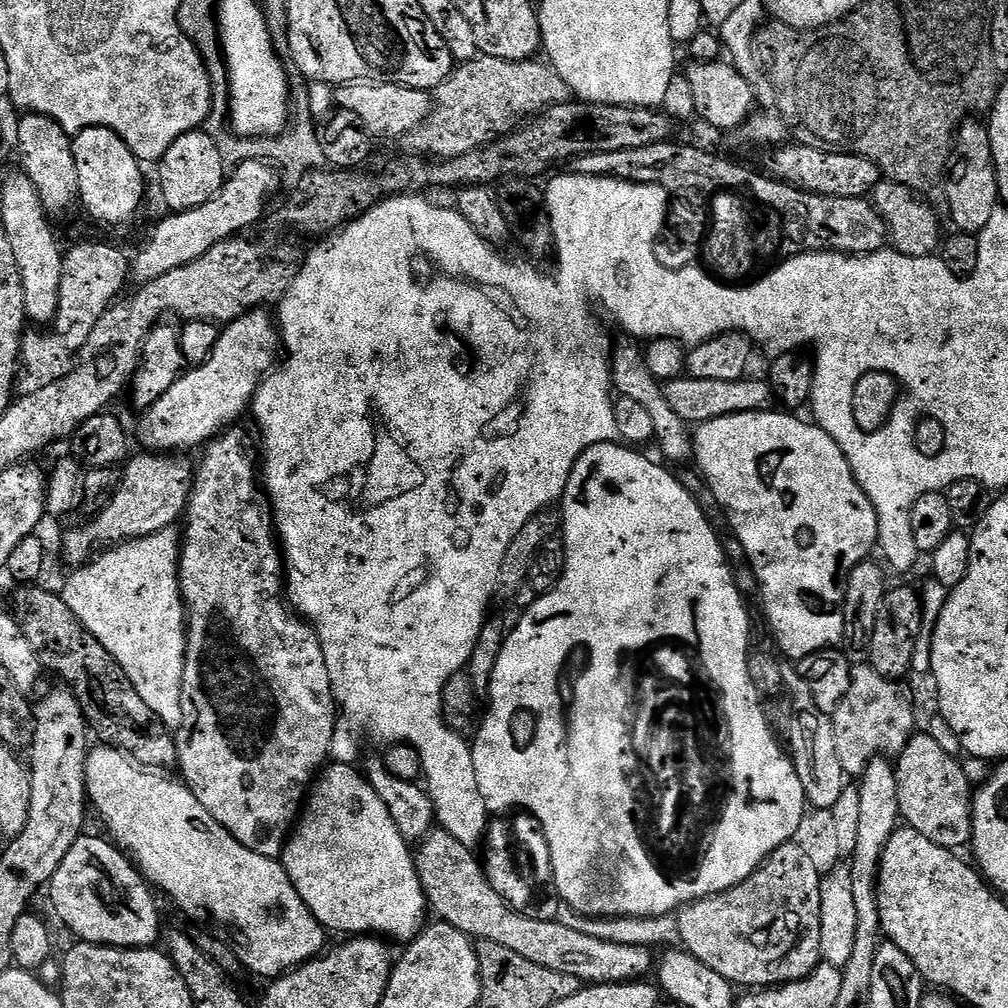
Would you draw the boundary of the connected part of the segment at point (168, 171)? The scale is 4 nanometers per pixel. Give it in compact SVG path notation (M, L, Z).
M202 130L182 134L166 150L166 154L158 161L160 168L160 192L169 204L172 212L182 212L186 208L197 208L206 203L223 186L226 169L222 162L222 154L218 154L218 146L214 138L210 138Z

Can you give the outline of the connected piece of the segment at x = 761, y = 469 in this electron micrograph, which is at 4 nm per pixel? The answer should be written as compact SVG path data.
M773 410L770 412L747 412L746 414L730 414L722 418L714 418L710 422L699 425L694 432L694 464L700 467L700 472L704 475L704 480L708 483L708 488L712 491L712 496L728 511L728 520L732 523L731 531L742 542L744 555L750 562L754 574L760 583L759 599L764 600L764 612L768 615L767 627L774 637L774 644L779 647L786 655L789 661L799 662L816 652L822 652L839 645L844 639L844 581L848 579L848 571L869 559L877 547L876 539L878 538L878 514L874 514L874 506L870 498L858 486L854 474L850 470L850 462L846 454L814 422L807 419L799 420L799 415L789 414L784 410Z

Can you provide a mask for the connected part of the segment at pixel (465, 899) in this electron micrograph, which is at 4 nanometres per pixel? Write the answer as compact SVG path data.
M433 827L415 849L414 859L427 907L431 911L433 908L443 923L462 930L471 936L473 941L498 942L498 946L506 946L509 950L514 950L514 954L522 954L522 958L528 959L529 962L538 962L538 966L546 966L546 970L558 970L558 974L570 974L570 978L578 978L588 986L640 982L647 977L644 975L651 968L653 971L654 952L651 947L602 941L601 938L590 937L589 934L564 926L557 918L539 920L536 916L527 916L529 914L527 911L511 908L502 898L502 894L498 894L498 890L490 886L488 876L484 873L484 865L478 859L477 853L462 842L458 842L458 838L454 838L454 834L450 834L444 828Z

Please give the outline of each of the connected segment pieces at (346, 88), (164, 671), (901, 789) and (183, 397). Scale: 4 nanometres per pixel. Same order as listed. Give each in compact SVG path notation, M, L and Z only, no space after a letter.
M359 80L356 84L341 84L335 89L336 108L341 112L354 114L358 122L367 130L373 141L396 140L413 132L419 124L427 120L434 107L434 96L423 88L411 88L401 84L382 84Z
M175 527L163 528L149 536L127 541L101 551L91 562L77 567L76 572L64 584L62 595L66 606L77 614L86 615L90 634L110 650L110 654L126 670L134 690L142 694L142 702L158 714L169 730L183 725L186 720L184 703L184 649L188 646L186 609L180 594L180 550L182 536Z
M920 730L900 749L894 767L903 823L930 838L930 842L938 842L938 846L967 849L972 842L974 784L964 772L963 763L957 757L946 754L946 750L942 750L942 746L938 746L927 731Z
M271 311L248 312L242 318L223 325L218 342L214 346L214 354L210 354L207 362L180 375L174 382L174 386L170 386L170 390L166 390L166 394L162 394L162 398L158 398L158 402L154 402L141 415L144 416L140 420L140 444L144 447L141 449L152 454L172 454L177 450L184 450L180 448L198 447L199 449L215 440L220 433L227 432L239 421L236 419L243 412L247 413L251 409L256 391L277 363L276 351L279 353L282 348L282 337L277 321L273 313L271 316L268 312Z

